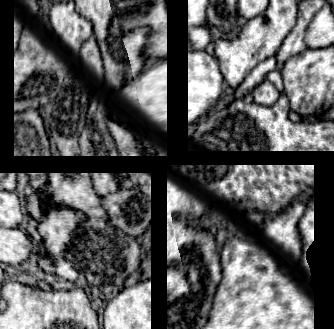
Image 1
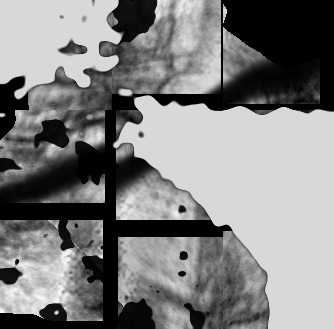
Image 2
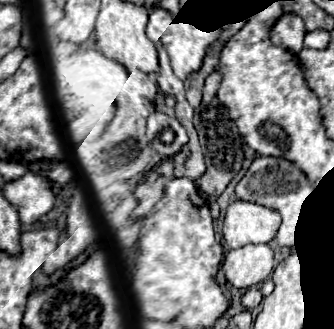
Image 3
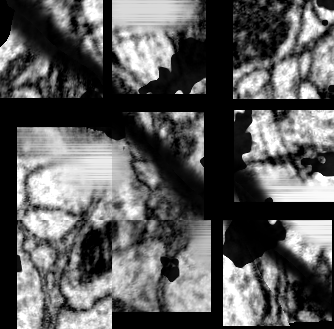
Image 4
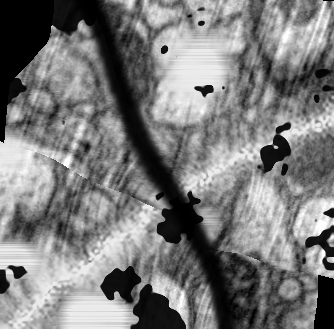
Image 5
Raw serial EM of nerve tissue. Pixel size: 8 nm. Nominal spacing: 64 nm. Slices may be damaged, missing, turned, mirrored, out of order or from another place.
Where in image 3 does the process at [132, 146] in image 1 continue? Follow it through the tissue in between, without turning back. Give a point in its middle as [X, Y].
[149, 191]

